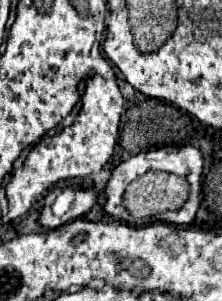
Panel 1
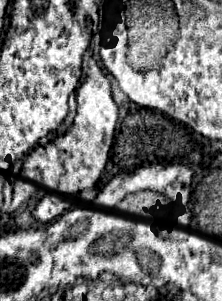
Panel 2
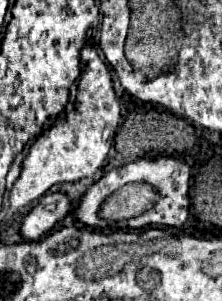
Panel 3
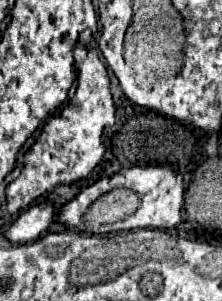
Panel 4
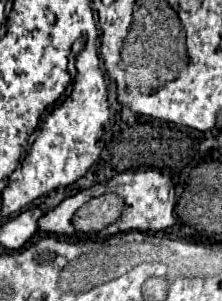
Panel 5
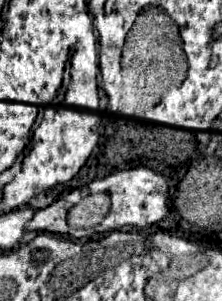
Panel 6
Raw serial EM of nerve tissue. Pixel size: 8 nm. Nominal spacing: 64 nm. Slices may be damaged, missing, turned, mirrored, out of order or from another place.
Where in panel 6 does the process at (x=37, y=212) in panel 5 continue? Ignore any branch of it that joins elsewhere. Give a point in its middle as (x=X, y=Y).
(x=5, y=232)

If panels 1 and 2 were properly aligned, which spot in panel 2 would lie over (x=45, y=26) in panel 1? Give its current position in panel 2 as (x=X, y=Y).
(x=42, y=34)

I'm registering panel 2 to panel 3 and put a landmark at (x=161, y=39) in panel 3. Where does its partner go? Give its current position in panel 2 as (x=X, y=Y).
(x=160, y=43)

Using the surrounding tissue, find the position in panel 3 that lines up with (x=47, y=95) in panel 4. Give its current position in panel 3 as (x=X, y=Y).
(x=47, y=95)

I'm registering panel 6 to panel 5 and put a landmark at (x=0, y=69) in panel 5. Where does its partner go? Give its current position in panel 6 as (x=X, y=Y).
(x=0, y=76)

